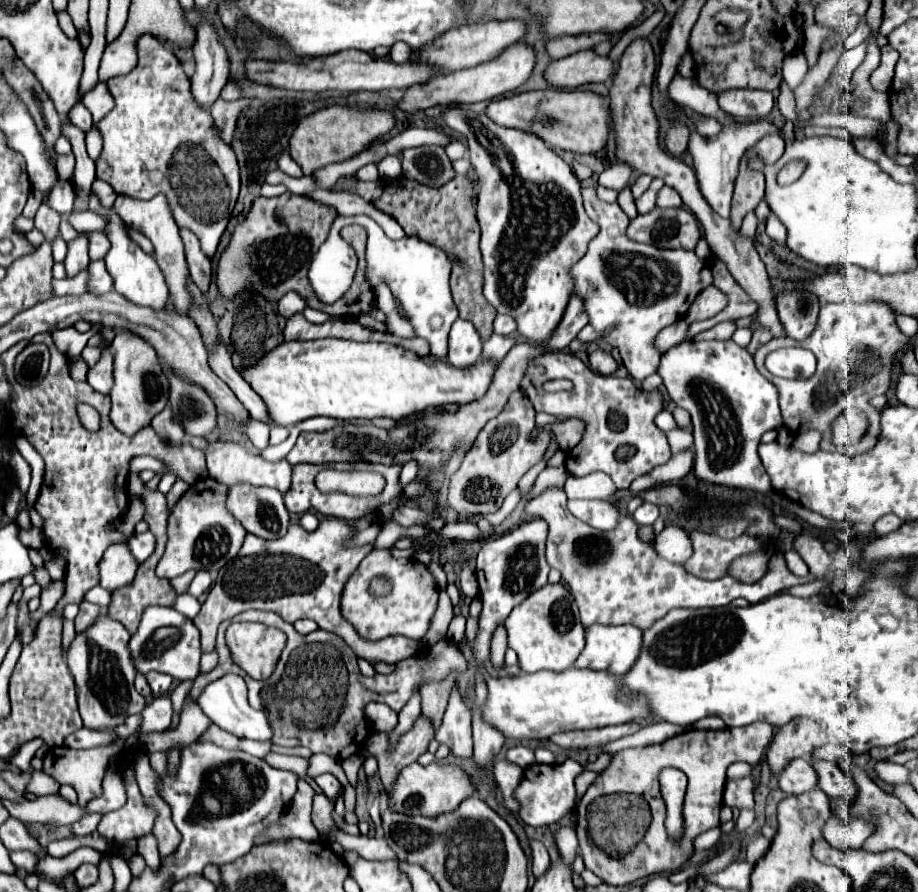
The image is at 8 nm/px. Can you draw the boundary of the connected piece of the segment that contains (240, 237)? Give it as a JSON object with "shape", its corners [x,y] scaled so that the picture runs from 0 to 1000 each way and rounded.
{"shape":[[[308,216],[304,221],[282,221],[278,223],[273,237],[258,252],[249,277],[241,286],[236,302],[236,322],[243,333],[254,333],[265,324],[280,324],[293,337],[304,337],[313,326],[324,326],[334,335],[334,342],[341,346],[350,346],[358,353],[398,353],[408,346],[408,328],[400,317],[398,308],[389,308],[385,315],[385,328],[374,331],[365,340],[347,340],[343,335],[343,326],[339,326],[339,317],[334,313],[334,304],[339,297],[339,288],[350,277],[352,268],[356,268],[356,259],[365,248],[367,237],[352,228],[345,228],[332,219]]]}

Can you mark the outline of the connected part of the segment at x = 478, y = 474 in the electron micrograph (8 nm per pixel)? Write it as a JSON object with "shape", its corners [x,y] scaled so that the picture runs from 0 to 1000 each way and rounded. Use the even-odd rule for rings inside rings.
{"shape":[[[565,436],[557,443],[550,459],[520,488],[513,506],[509,506],[502,524],[491,533],[487,566],[496,571],[500,577],[531,577],[539,575],[548,559],[563,546],[565,537],[587,517],[592,515],[598,485],[589,485],[583,494],[576,492],[576,485],[583,479],[583,461],[574,447],[574,443]]]}

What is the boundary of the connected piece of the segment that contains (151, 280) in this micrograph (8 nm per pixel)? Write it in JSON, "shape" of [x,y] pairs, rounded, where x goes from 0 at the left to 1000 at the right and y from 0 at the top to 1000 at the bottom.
{"shape":[[[99,219],[97,237],[103,237],[103,239],[108,239],[108,241],[112,241],[112,243],[119,246],[119,252],[114,254],[114,263],[121,270],[121,279],[119,279],[119,284],[114,288],[114,295],[117,295],[119,306],[123,308],[125,326],[132,328],[138,337],[143,337],[143,340],[147,340],[151,344],[164,344],[164,346],[178,349],[182,344],[182,337],[184,337],[184,324],[180,320],[180,311],[178,311],[173,297],[169,295],[169,290],[164,286],[160,286],[160,284],[156,284],[156,279],[151,275],[147,275],[138,266],[138,261],[134,257],[134,248],[125,239],[125,234],[110,232],[103,219]]]}

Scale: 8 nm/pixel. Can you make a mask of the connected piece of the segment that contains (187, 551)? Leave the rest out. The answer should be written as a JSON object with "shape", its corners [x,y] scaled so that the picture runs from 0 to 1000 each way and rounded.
{"shape":[[[230,535],[206,544],[206,548],[193,562],[184,580],[182,589],[184,607],[180,622],[171,633],[171,647],[188,649],[206,638],[215,640],[223,638],[236,645],[236,640],[260,620],[269,595],[265,595],[265,589],[247,573],[245,559],[247,559],[247,544],[234,541],[234,537]]]}

